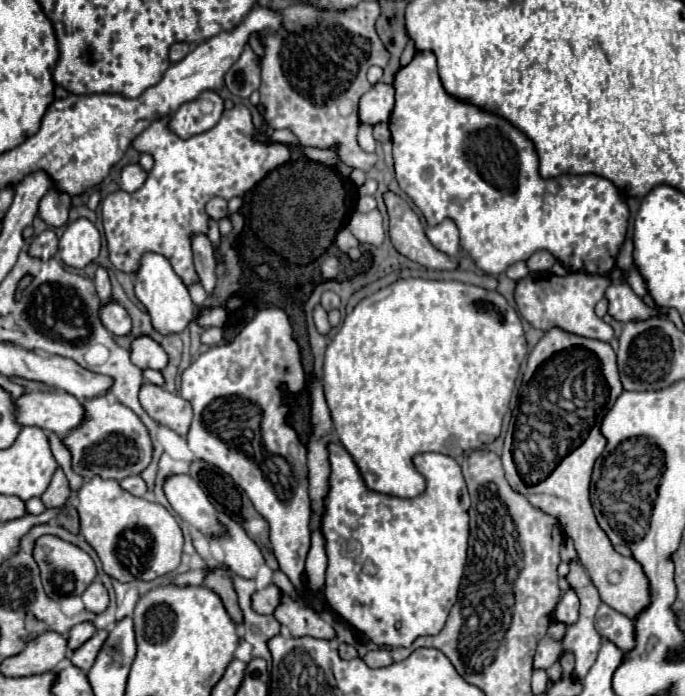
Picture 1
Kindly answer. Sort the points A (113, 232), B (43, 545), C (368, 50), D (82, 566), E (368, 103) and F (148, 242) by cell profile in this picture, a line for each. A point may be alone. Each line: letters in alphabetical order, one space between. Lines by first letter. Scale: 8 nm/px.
A F
B D
C
E

